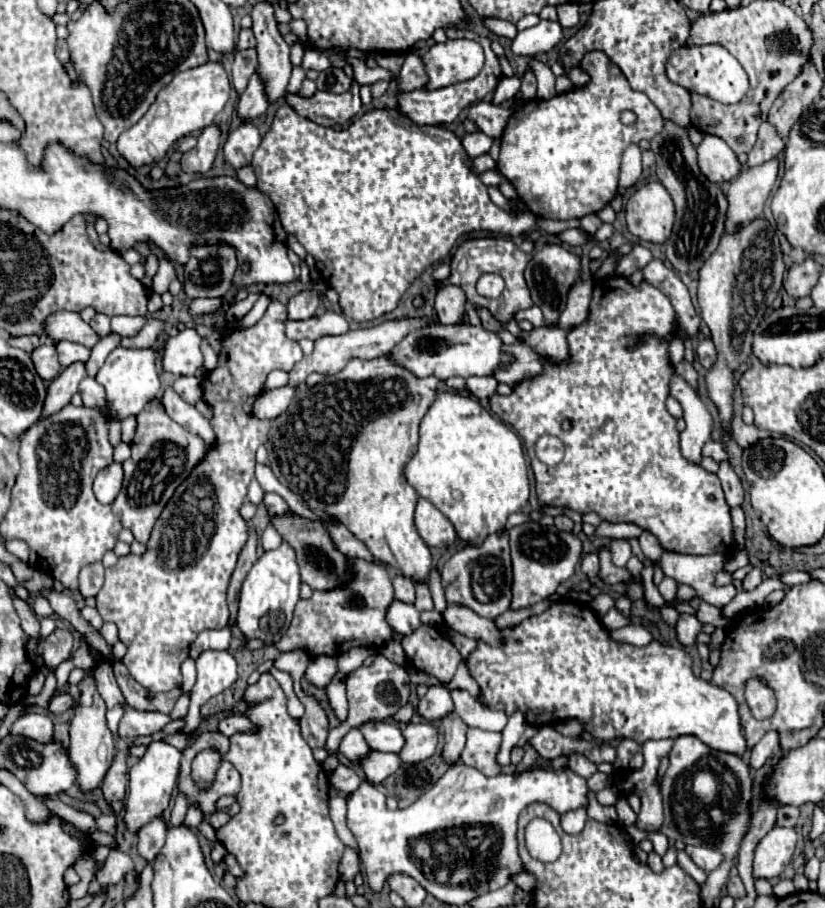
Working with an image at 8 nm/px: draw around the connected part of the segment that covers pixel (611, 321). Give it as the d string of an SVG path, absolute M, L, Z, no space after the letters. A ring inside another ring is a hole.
M623 276L601 278L593 288L589 320L577 328L571 328L567 336L571 360L567 364L547 362L541 376L533 380L521 380L513 386L509 396L493 394L491 410L505 424L513 426L523 438L541 504L565 506L579 514L597 512L609 522L631 522L653 532L665 550L683 554L721 552L725 556L733 556L731 516L719 478L707 474L701 466L691 464L681 456L675 418L665 408L671 378L667 340L671 340L675 334L675 310L661 290L647 282L643 282L641 288L635 288ZM639 334L647 334L649 340L645 340L641 346L633 346ZM563 420L571 422L569 432L561 428ZM543 434L557 436L565 444L563 462L557 466L547 466L535 456L535 442Z

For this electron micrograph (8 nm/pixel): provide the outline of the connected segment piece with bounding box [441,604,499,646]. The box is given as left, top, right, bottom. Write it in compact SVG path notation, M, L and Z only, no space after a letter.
M447 604L447 608L441 612L443 622L447 624L447 628L475 638L475 640L485 640L491 646L499 644L499 630L493 624L493 620L481 618L479 614L473 614L473 610L469 610L467 606L457 606L457 604Z

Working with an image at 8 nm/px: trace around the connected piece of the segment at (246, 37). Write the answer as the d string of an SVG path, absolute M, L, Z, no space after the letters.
M241 30L241 32L239 32L237 50L247 50L247 48L255 48L255 36L253 36L253 30Z

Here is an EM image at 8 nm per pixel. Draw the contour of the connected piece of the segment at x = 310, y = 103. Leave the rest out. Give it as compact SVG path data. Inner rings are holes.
M353 80L351 88L345 94L321 94L315 92L311 98L299 98L297 94L287 94L285 100L303 116L309 120L323 124L323 126L335 126L345 124L353 116L361 112L361 98L359 98L361 84Z

